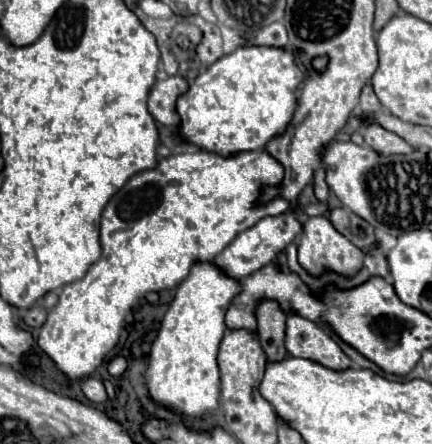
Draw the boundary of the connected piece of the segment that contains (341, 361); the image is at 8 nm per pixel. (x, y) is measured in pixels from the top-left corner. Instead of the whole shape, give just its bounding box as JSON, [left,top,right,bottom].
[285,312,351,368]

